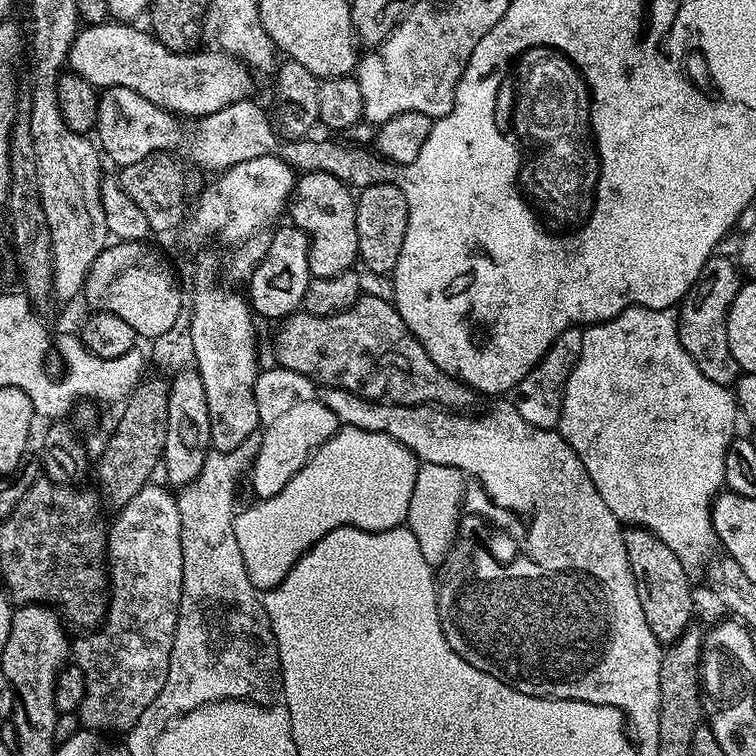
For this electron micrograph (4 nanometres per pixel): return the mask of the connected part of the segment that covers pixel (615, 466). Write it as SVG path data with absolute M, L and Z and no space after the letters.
M630 307L625 312L620 312L614 318L604 320L601 324L593 324L583 329L582 348L579 356L572 365L572 370L564 386L564 401L561 404L561 416L558 425L560 437L578 454L582 466L586 466L586 474L590 474L590 482L594 482L597 492L610 506L612 515L616 516L621 525L635 526L650 530L674 554L678 554L678 562L689 570L703 569L709 563L713 555L712 544L717 543L716 531L712 528L712 501L714 497L725 487L724 463L726 462L726 450L730 442L737 435L736 416L738 420L738 405L736 397L725 385L718 382L710 382L702 370L686 354L682 342L678 338L677 313L672 308L638 308Z

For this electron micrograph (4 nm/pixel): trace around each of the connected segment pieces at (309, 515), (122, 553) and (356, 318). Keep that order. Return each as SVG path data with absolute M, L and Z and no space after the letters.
M340 426L328 441L312 452L278 494L257 499L245 512L235 513L232 521L234 538L238 542L238 550L242 550L242 562L252 585L258 590L277 588L292 565L335 528L385 532L401 527L408 518L417 467L415 454L402 446L402 442L381 432Z
M156 482L145 484L142 490L138 490L138 494L134 494L134 498L130 498L130 502L126 502L124 508L115 513L116 521L111 521L106 545L106 580L110 585L110 595L106 600L106 615L99 627L89 631L92 633L82 637L77 644L75 641L70 648L71 659L82 670L82 678L86 682L86 694L82 698L82 706L78 715L81 725L89 732L127 734L138 722L138 718L142 718L142 710L146 710L146 706L150 706L150 702L154 702L154 698L158 698L158 690L162 690L162 686L166 686L166 674L170 670L170 654L174 646L174 634L182 598L182 518L178 514L176 496L168 493L167 487L164 488L159 488Z
M361 295L352 307L333 316L315 316L297 310L291 316L283 317L280 326L276 332L275 363L281 368L308 377L325 389L341 388L365 396L368 400L383 400L389 404L431 404L444 410L468 410L478 400L477 393L468 385L461 384L459 380L446 374L446 370L434 366L434 358L430 358L422 342L414 338L391 300Z

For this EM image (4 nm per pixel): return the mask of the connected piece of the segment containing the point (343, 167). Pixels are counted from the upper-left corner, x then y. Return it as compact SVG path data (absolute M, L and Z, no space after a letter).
M114 86L113 88L105 88L103 91L99 93L100 101L98 102L98 118L96 119L96 135L98 134L98 144L103 152L103 155L108 159L108 157L116 163L117 167L124 167L126 165L130 165L133 162L140 162L142 158L148 156L150 153L154 153L156 151L166 151L170 154L176 155L181 159L186 160L188 158L190 161L194 162L196 165L206 168L208 170L214 170L213 172L221 172L228 169L232 165L236 165L238 162L246 162L250 161L252 158L256 157L264 157L264 156L279 156L283 161L286 161L287 164L291 165L297 171L301 173L305 172L328 172L334 174L340 181L347 184L349 187L352 187L356 190L362 190L368 185L377 184L377 183L393 183L398 176L397 167L391 161L387 161L383 158L379 158L375 153L369 152L366 150L362 150L360 148L352 148L350 146L344 146L342 144L334 144L330 140L314 140L312 136L305 136L300 139L287 139L284 143L279 138L277 131L275 130L274 124L272 128L272 124L268 121L268 116L263 112L262 109L259 108L258 105L255 104L255 99L249 98L246 100L239 100L238 102L234 102L230 106L226 106L222 110L218 110L217 112L212 112L209 116L201 116L195 122L180 122L184 124L176 124L177 117L173 115L171 112L167 112L165 108L160 108L154 102L150 102L146 98L142 98L142 94L138 94L134 90L130 90L126 86Z

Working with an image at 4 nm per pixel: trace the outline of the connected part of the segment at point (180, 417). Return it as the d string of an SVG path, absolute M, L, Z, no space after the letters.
M195 366L182 367L171 377L168 386L168 409L166 410L166 442L162 457L162 472L168 475L169 485L183 486L196 480L210 451L212 435L210 434L210 410L206 407L206 389L202 387L202 378Z

